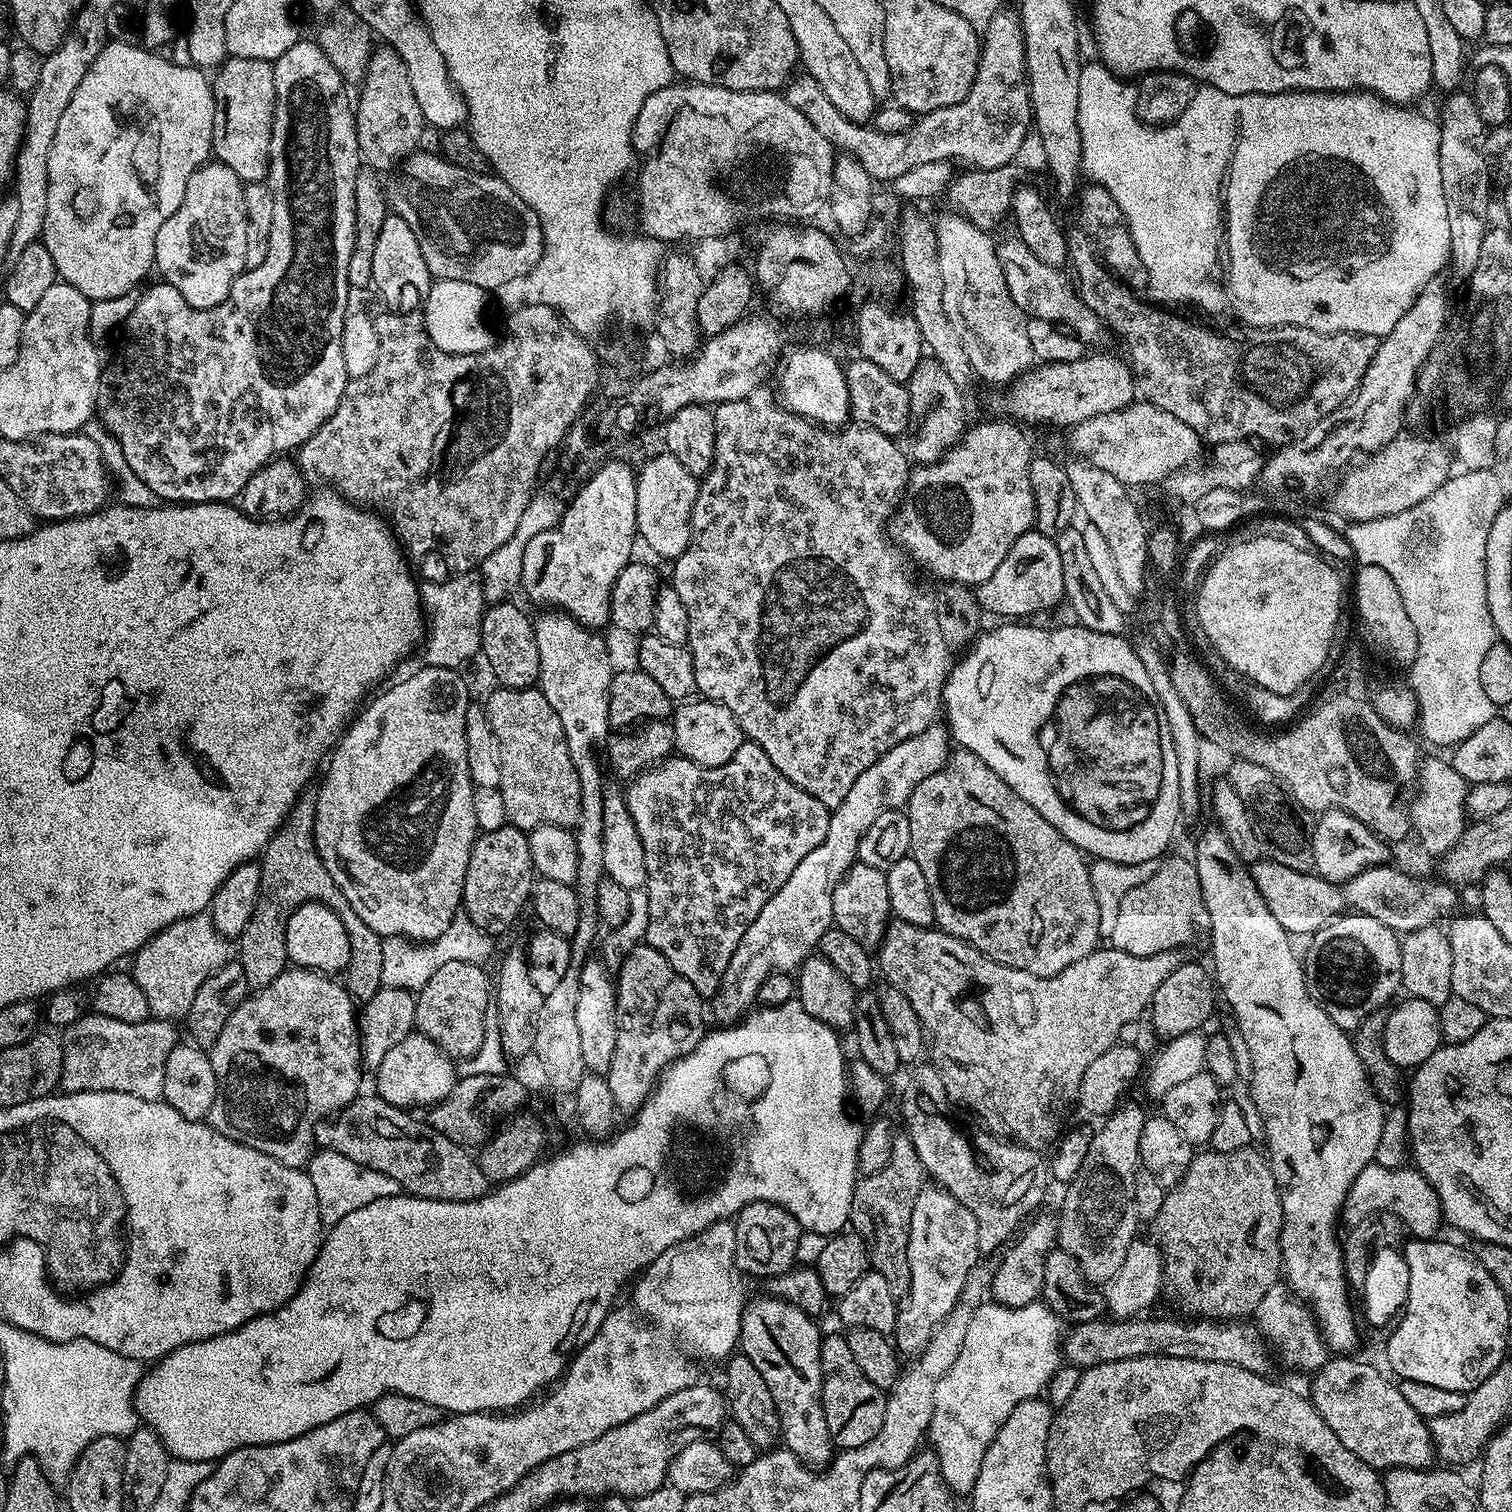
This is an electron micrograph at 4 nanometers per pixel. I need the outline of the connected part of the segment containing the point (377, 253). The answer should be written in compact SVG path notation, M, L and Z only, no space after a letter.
M389 214L386 222L382 222L382 231L378 234L378 243L374 249L374 274L372 288L384 299L389 313L412 314L423 305L430 294L430 286L434 277L426 266L426 258L422 258L422 246L418 246L418 238L414 230L410 230L410 222L406 218Z

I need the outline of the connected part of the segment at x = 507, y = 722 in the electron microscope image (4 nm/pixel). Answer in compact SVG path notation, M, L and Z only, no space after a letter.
M497 687L495 691L489 694L484 709L490 718L490 730L494 730L498 742L498 791L508 815L505 816L507 823L525 830L537 828L539 824L571 829L579 822L582 792L558 715L546 702L539 687Z

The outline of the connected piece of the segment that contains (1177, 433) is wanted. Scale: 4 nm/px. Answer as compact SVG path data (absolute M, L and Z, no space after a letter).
M1133 402L1122 410L1110 414L1098 414L1086 422L1071 429L1072 448L1077 457L1089 460L1098 470L1114 474L1118 482L1135 486L1135 484L1152 484L1163 481L1172 471L1195 465L1201 458L1202 441L1190 426L1178 422L1166 410L1147 402Z

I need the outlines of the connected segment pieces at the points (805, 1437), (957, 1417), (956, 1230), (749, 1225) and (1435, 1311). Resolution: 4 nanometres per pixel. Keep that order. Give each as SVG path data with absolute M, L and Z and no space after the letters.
M769 1294L753 1300L751 1297L744 1305L739 1347L754 1362L770 1390L770 1398L774 1398L783 1447L809 1468L820 1470L832 1463L834 1445L830 1430L826 1430L826 1414L820 1401L822 1331L812 1320L815 1319L809 1313L781 1296Z
M985 1302L972 1312L970 1326L966 1326L966 1338L962 1338L962 1350L954 1358L954 1366L942 1374L942 1382L934 1386L934 1414L930 1418L926 1437L931 1451L940 1463L940 1473L954 1494L971 1493L978 1482L978 1470L982 1470L982 1458L990 1450L990 1442L1002 1430L1002 1422L1010 1418L1014 1406L1027 1400L1035 1400L1047 1389L1052 1376L1062 1365L1062 1321L1043 1302L1007 1308L995 1302Z
M925 1186L920 1189L918 1198L914 1198L914 1214L910 1214L910 1238L908 1239L908 1261L910 1262L910 1286L906 1302L901 1303L896 1313L894 1344L905 1357L915 1357L928 1344L936 1328L954 1310L960 1301L962 1290L970 1278L973 1268L977 1267L982 1253L978 1246L978 1222L958 1198L939 1186Z
M756 1200L734 1217L736 1226L736 1264L748 1276L775 1278L792 1271L798 1254L801 1227L787 1210L765 1200Z
M1412 1238L1403 1245L1406 1266L1410 1270L1410 1290L1408 1300L1391 1329L1388 1364L1400 1380L1426 1382L1426 1386L1442 1386L1442 1390L1458 1390L1468 1394L1506 1359L1507 1352L1504 1351L1508 1348L1510 1300L1498 1282L1486 1274L1486 1266L1482 1266L1482 1262L1478 1262L1467 1247L1459 1248L1448 1240L1440 1239Z

